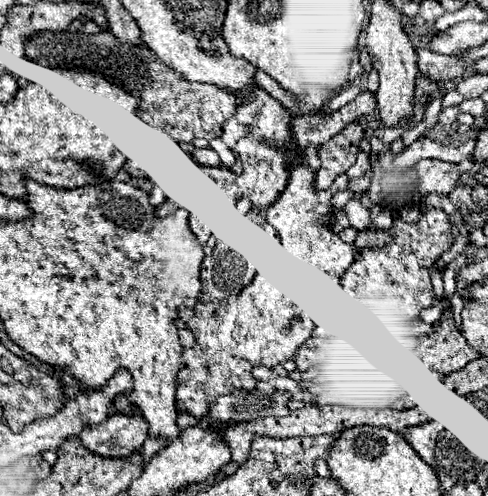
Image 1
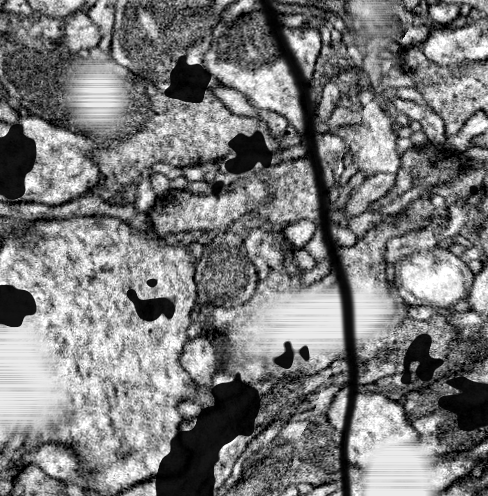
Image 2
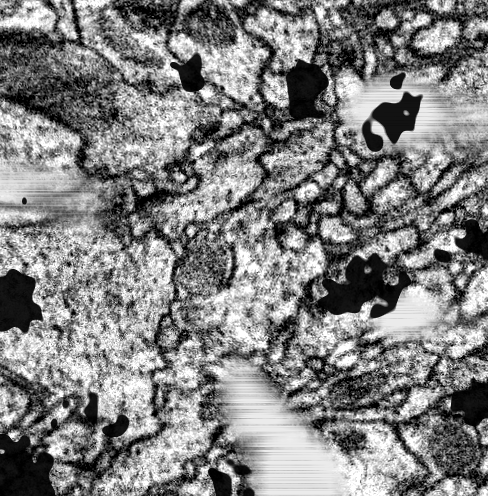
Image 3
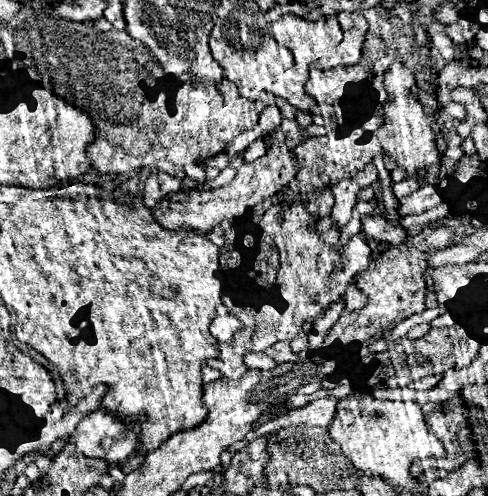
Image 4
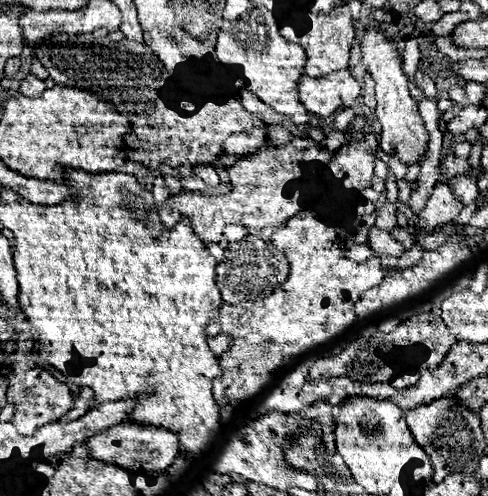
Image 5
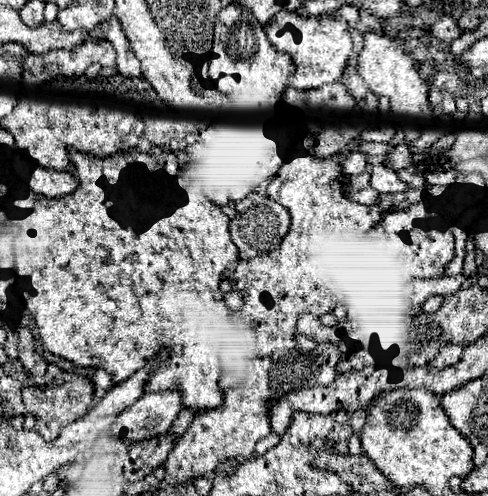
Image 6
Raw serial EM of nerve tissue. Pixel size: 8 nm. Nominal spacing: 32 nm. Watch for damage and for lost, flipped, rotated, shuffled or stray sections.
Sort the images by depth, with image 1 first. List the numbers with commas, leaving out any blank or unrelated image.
1, 6, 5, 3, 4, 2

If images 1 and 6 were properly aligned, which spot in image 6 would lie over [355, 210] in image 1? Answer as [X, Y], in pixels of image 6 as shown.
[376, 173]

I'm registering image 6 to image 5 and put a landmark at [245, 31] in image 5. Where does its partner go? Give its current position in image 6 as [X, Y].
[235, 45]

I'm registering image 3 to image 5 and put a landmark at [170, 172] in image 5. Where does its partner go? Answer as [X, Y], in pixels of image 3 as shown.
[143, 179]

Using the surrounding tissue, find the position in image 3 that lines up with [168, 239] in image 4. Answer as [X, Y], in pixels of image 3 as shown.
[134, 251]

